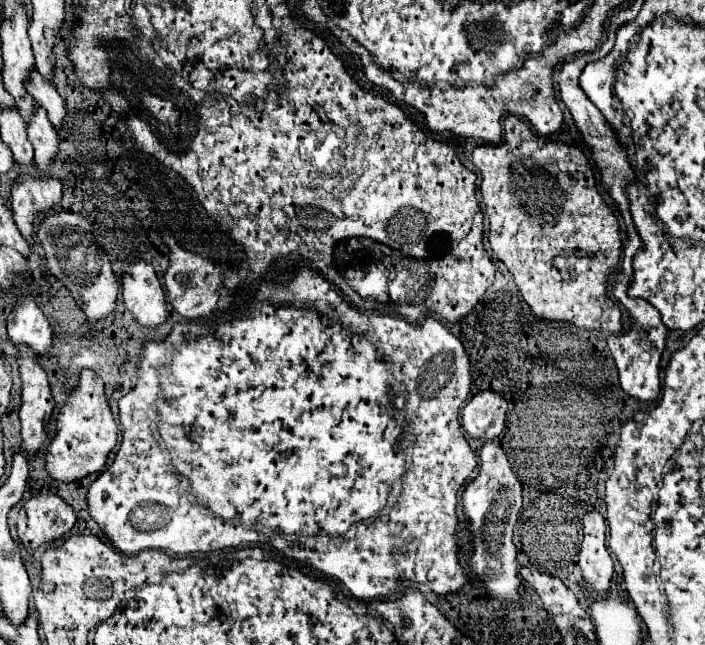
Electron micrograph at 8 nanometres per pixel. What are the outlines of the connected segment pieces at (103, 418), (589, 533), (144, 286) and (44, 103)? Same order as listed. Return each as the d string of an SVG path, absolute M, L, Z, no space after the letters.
M90 370L80 372L78 388L70 394L56 422L56 438L46 448L46 470L54 480L72 482L106 468L110 450L118 442L118 426L104 396L104 384Z
M596 510L588 512L582 518L582 530L584 538L580 544L578 566L586 584L590 584L600 598L606 598L612 586L614 566L606 548L606 524L602 514Z
M146 262L126 266L122 278L122 296L126 308L144 328L158 328L166 322L166 296L154 268Z
M34 72L34 76L30 78L30 82L26 84L26 90L34 96L34 100L46 110L48 120L54 124L56 132L60 132L64 128L64 118L66 118L66 104L60 98L60 94L56 92L56 88L52 84L46 84L38 72Z

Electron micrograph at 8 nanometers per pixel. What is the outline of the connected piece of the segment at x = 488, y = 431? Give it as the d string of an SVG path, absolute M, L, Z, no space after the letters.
M492 390L476 394L470 404L464 406L462 426L464 430L480 442L498 442L504 430L506 400Z

